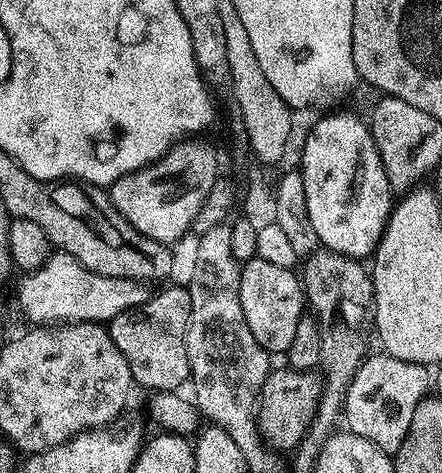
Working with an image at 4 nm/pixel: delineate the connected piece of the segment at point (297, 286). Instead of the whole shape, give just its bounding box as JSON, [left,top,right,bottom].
[240,257,306,353]

